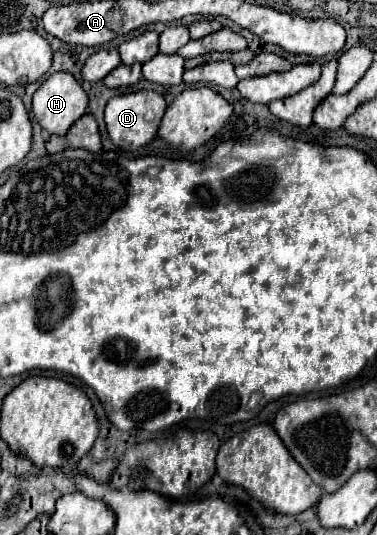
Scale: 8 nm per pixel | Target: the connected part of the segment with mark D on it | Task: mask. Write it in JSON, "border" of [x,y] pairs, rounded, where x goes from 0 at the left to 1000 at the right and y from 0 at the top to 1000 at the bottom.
{"border":[[[369,168],[369,172],[342,172],[342,176],[294,183],[279,202],[279,228],[300,269],[316,273],[321,280],[363,280],[395,269],[416,254],[416,239],[427,232],[438,202],[443,202],[443,191],[432,176],[406,168]]]}

